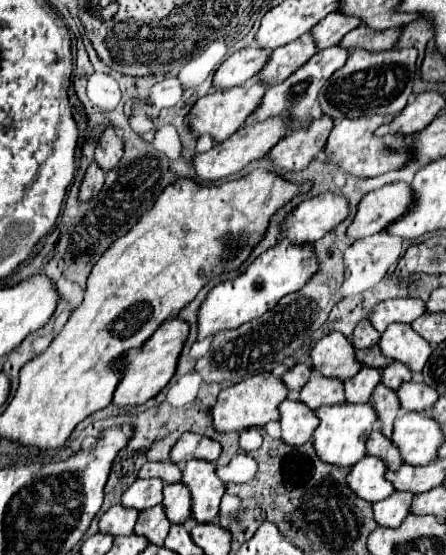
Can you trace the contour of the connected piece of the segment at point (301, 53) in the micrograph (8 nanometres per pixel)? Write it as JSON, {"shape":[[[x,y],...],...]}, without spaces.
{"shape":[[[308,32],[308,34],[300,36],[298,40],[272,50],[268,62],[256,74],[256,78],[260,82],[266,82],[268,86],[274,86],[274,84],[286,80],[298,66],[308,62],[312,58],[312,54],[316,54],[316,46],[314,46],[312,34]]]}

